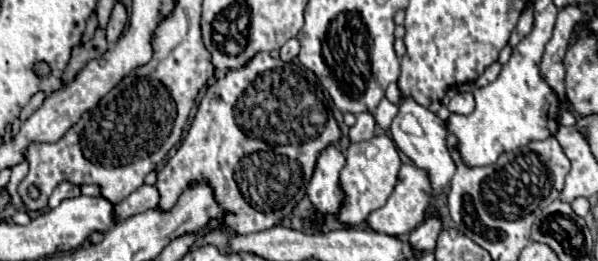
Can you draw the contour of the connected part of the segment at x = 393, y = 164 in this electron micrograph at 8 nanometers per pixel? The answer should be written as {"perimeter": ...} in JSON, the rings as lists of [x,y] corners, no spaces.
{"perimeter":[[[386,134],[374,136],[368,142],[350,144],[350,148],[346,152],[346,166],[340,176],[342,190],[346,192],[346,208],[342,208],[342,212],[338,214],[340,222],[352,224],[352,226],[360,224],[368,218],[370,212],[384,206],[398,182],[400,166],[402,166],[402,162],[398,156],[398,148]]]}

